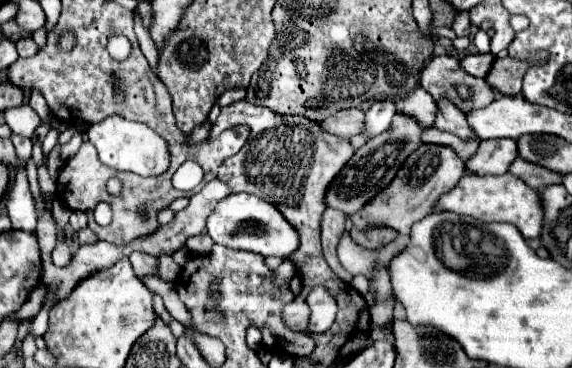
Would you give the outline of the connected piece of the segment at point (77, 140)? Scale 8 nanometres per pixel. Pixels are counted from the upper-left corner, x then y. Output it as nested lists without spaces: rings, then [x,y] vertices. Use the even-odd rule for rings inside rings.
[[[73,135],[69,143],[61,145],[61,159],[63,159],[63,161],[69,161],[69,159],[79,151],[81,141],[83,141],[83,139],[81,139],[81,135]]]

